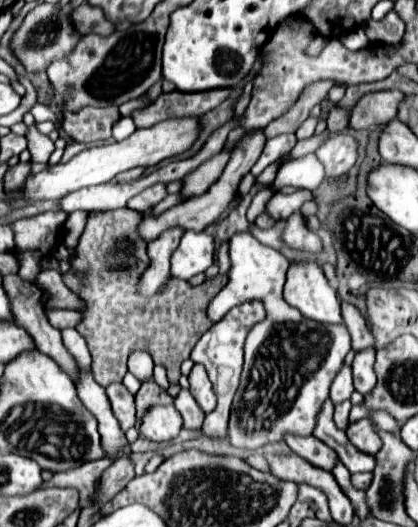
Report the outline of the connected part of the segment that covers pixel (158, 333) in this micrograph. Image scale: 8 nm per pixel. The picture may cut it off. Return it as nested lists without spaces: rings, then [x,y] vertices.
[[[129,208],[91,214],[75,248],[71,272],[63,274],[65,286],[85,302],[77,332],[89,346],[93,356],[93,378],[101,386],[123,380],[127,372],[127,358],[135,350],[149,352],[155,364],[165,366],[169,382],[177,384],[181,376],[181,362],[189,358],[197,340],[213,326],[207,316],[207,306],[227,284],[227,274],[217,274],[201,286],[169,278],[163,288],[165,294],[157,294],[153,298],[139,294],[137,284],[145,268],[149,268],[147,244],[137,232],[141,220],[143,214]]]

